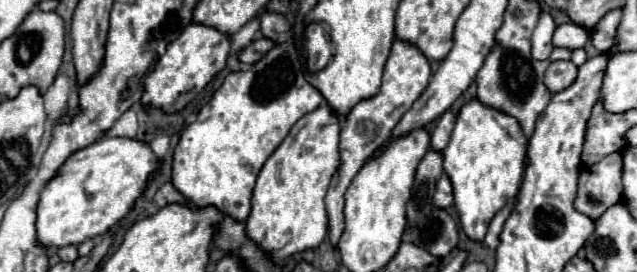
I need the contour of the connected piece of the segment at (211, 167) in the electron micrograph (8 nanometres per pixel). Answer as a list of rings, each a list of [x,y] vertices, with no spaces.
[[[292,37],[284,43],[276,43],[268,53],[260,57],[252,67],[230,73],[220,89],[212,95],[212,99],[198,111],[198,117],[192,125],[188,125],[180,141],[174,149],[174,165],[172,165],[172,183],[174,187],[194,205],[216,205],[224,215],[230,215],[238,221],[244,221],[250,215],[250,199],[252,189],[256,185],[256,177],[264,165],[264,161],[272,155],[272,151],[282,143],[288,135],[290,127],[314,111],[324,103],[322,93],[312,87],[304,77],[304,63],[298,53],[298,47]]]

